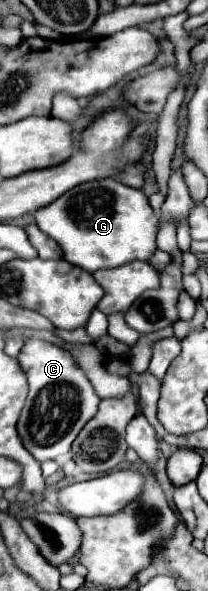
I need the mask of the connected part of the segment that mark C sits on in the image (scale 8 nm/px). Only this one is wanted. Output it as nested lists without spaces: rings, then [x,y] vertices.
[[[27,339],[17,359],[29,381],[29,395],[17,423],[19,437],[37,461],[59,459],[71,451],[71,443],[97,413],[101,399],[95,395],[93,385],[75,357],[65,349],[47,341]]]

